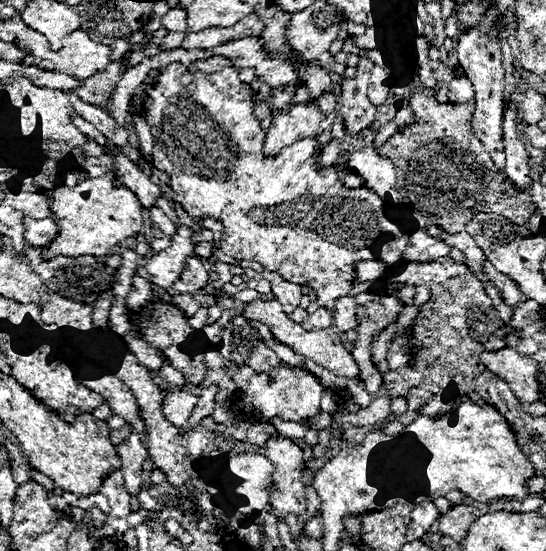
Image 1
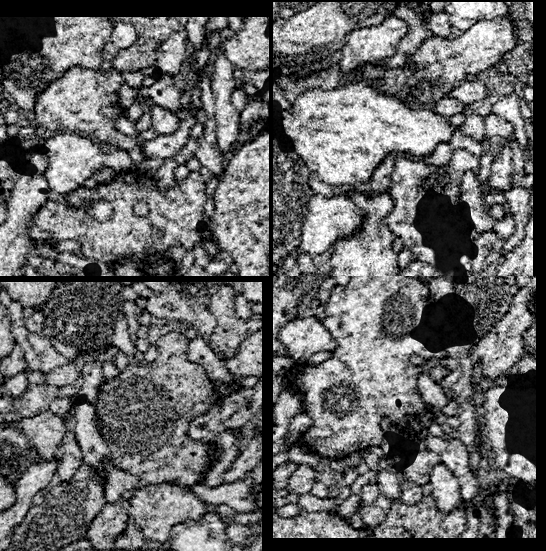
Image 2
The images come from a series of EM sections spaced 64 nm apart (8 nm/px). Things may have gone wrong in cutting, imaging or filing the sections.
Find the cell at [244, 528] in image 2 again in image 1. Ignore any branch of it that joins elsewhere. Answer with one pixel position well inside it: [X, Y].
[345, 316]

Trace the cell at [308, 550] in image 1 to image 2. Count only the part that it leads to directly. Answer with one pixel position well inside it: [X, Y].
[9, 247]

